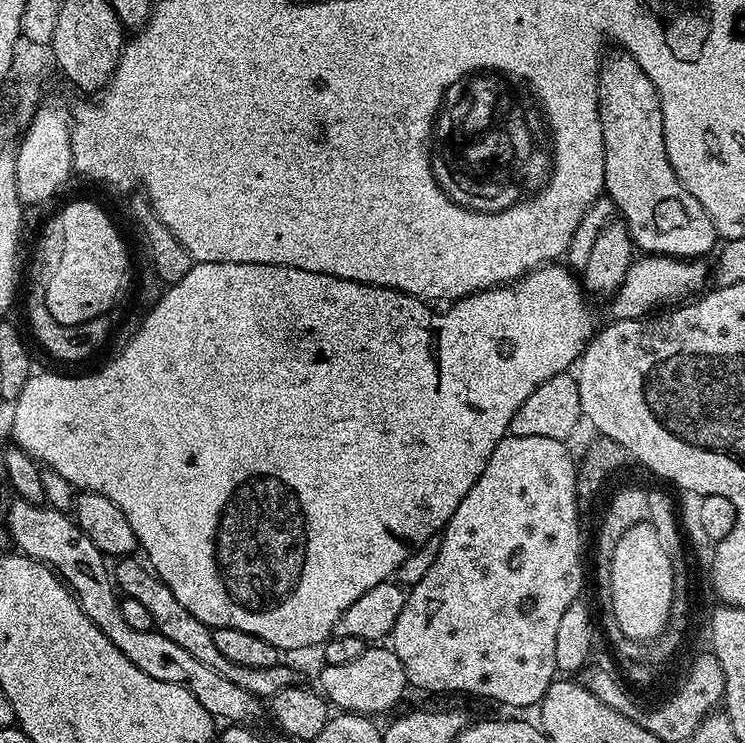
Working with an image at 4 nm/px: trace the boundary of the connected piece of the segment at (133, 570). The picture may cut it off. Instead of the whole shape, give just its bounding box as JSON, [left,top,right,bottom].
[114,558,297,698]

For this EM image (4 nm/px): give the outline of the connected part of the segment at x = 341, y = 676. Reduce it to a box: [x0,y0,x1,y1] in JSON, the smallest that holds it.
[319,646,410,718]

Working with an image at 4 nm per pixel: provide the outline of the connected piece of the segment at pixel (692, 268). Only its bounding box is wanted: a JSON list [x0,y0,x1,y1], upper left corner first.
[611,254,710,320]

